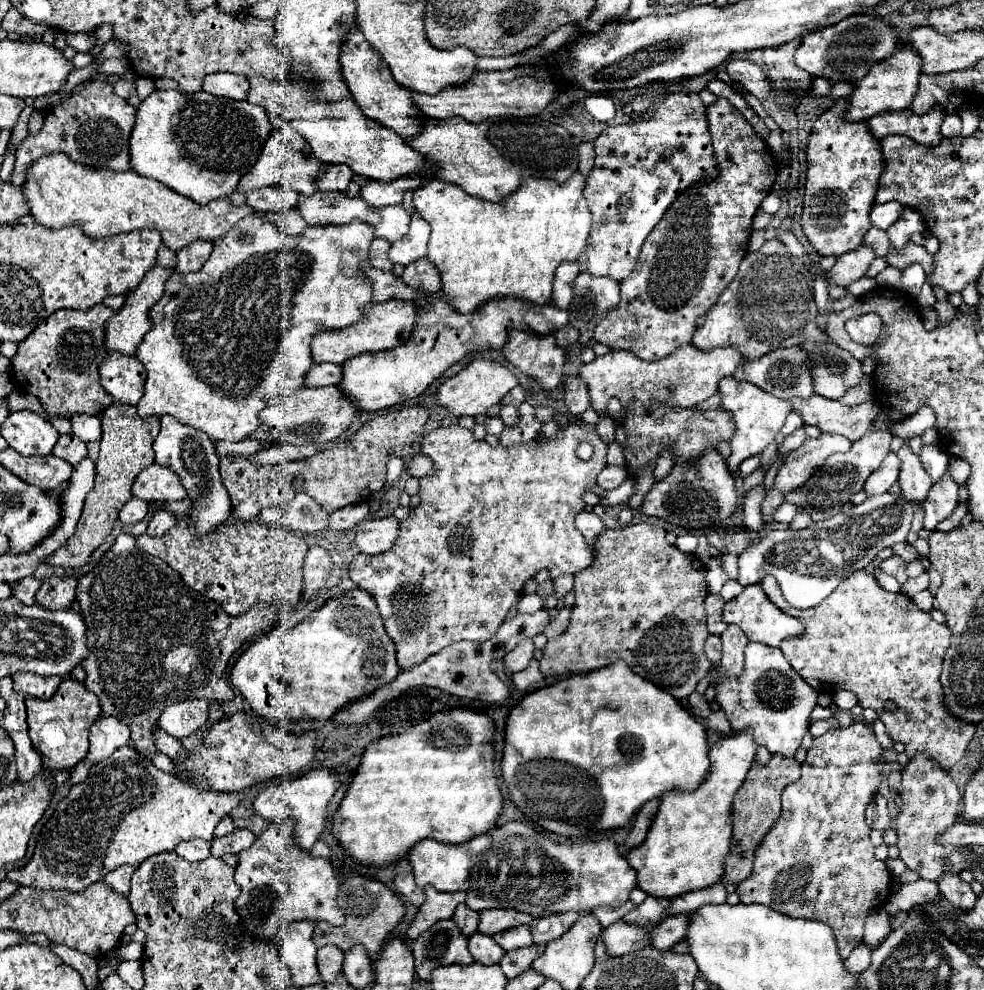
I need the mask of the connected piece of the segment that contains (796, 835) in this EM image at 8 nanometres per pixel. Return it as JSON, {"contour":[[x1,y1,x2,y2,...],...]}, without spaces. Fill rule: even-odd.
{"contour":[[855,722,855,724,851,724,849,728,829,730,829,732,825,732,823,736,815,738,811,750,807,752,807,760,805,760,803,766,801,766,801,770,803,770,801,778,783,790,783,808,781,808,779,820,777,820,777,822,773,824,773,828,765,834,763,842,759,844,759,850,755,850,755,862,753,862,753,872,751,872,751,876,749,876,747,880,743,880,743,882,737,886,737,894,741,896,741,902,743,902,743,904,765,904,765,906,769,906,771,910,781,912,781,914,785,914,785,916,809,918,809,920,825,922,825,924,833,930,833,934,835,934,835,940,837,940,837,948,839,948,841,958,847,958,847,956,853,952,853,948,857,948,857,946,861,944,863,926,865,926,867,914,879,910,881,906,885,906,885,902,887,902,889,896,891,896,891,882,893,882,893,876,891,876,891,872,887,870,885,862,881,862,881,860,875,858,875,854,873,854,875,848,873,848,873,844,871,844,871,840,869,840,869,832,871,832,871,830,869,830,869,826,867,826,867,822,865,822,865,808,867,808,867,804,873,800,873,796,877,794,877,788,879,788,881,780,883,780,883,776,879,774,877,764,875,764,875,758,881,756,881,752,883,752,883,748,879,746,879,742,877,742,877,738,875,738,871,726,867,726,867,724,863,724,863,722]]}

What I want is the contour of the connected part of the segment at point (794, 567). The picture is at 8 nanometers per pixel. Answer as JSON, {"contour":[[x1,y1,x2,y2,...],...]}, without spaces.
{"contour":[[879,494,855,506,849,514,835,514,805,530,773,530,739,556,739,582,759,584,767,574,779,580,783,596,795,608,811,608,827,598,847,574,865,568,879,550,905,542,917,502,903,494]]}

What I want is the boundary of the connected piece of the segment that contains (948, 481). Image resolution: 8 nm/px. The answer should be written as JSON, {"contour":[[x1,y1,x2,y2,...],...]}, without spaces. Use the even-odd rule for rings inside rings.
{"contour":[[943,474,943,478,939,482,935,482,931,486,931,490,927,492,925,500,923,500,923,528,925,530,935,530,937,524,941,520,945,520,947,516,951,516,951,512,955,510,959,496,957,496,959,486,955,484,955,480,951,478,951,474]]}

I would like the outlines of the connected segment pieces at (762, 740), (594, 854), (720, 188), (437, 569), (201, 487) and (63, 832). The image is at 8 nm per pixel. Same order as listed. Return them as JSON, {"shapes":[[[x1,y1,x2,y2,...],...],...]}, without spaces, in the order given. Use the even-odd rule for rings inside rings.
{"shapes":[[[749,642,747,654,745,654,743,678,723,678,723,682,717,684,717,700,735,732,753,728,753,736,759,746,765,746,771,754,783,754,787,758,793,758,797,748,801,746,803,736,807,734,807,728,809,728,807,718,817,704,817,692,789,666,789,662,785,660,779,648]],[[509,822,493,828,471,842,451,846,435,840,421,840,411,846,407,860,413,868,415,882,423,888,427,884,435,886,439,892,457,892,463,890,467,894,465,904,471,910,487,910,487,908,513,908,519,912,527,912,531,916,547,916,553,912,591,912,597,906,621,906,629,900,629,892,637,884,637,874,625,860,625,856,617,850,613,840,599,842,575,842,575,844,559,844,541,836,529,824]],[[717,98,715,104,707,106,707,120,715,158,719,162,719,178,715,182,699,182,699,186,691,186,691,190,683,192,675,200,671,210,667,210,655,230,647,236,635,270,629,274,629,278,623,280,623,284,619,284,619,306,611,310,611,314,607,314,607,318,595,328,595,342,611,350,629,350,647,362,661,360,673,354,679,346,691,342,709,308,719,300,725,286,735,278,739,262,747,254,745,244,751,236,753,216,759,210,759,204,773,190,779,172,773,152,757,138,751,124,729,100]],[[453,424,453,426,447,426,447,428,437,428,437,430,429,432,427,436,423,436,419,452,425,454,427,458,431,458,431,462,433,462,433,472,423,476,423,478,419,478,421,504,417,508,413,508,413,512,399,522,399,536,397,536,397,540,395,540,391,550,387,550,383,554,377,554,377,556,357,554,353,558,353,562,349,564,351,580,359,588,367,590,375,598,375,602,379,606,379,612,381,612,381,618,383,618,383,626,385,626,389,638,395,642,397,664,399,664,401,670,409,670,409,668,421,664,427,656,439,652,441,648,445,648,445,646,449,646,453,642,459,642,459,640,489,640,499,630,499,626,503,624,503,620,505,620,507,612,511,610,511,606,519,600,525,580,533,578,539,570,549,570,551,580,555,580,561,574,579,574,579,572,587,570,593,564,595,550,591,546,587,546,587,540,575,528,573,520,575,520,575,514,579,514,585,508,585,502,581,500,581,494,595,486,597,474,601,472,601,468,605,468,605,462,607,462,607,458,605,458,607,456,605,442,597,436,595,430,589,430,589,428,579,426,579,424,569,424,569,426,561,428,553,440,547,440,547,438,539,436,539,440,535,440,531,444,513,446,513,448,505,448,501,444,497,448,493,448,485,440,483,442,475,440,471,430,465,430,465,428,457,426,457,424]],[[163,416,161,432,153,442,153,450,155,450,155,462,171,468,181,478,181,484,187,490,187,498,193,502,191,510,187,512,189,528,193,528,199,538,211,534,211,530,223,524,231,514,231,500,225,486,221,484,219,456,215,452,213,440,207,438,207,434,203,434,201,430,191,430,189,426,175,422,175,418]],[[123,746,111,758,105,758,99,766,91,768,87,782,71,786,69,794,59,802,57,812,41,830,41,838,31,862,19,870,7,872,7,878,19,886,37,890,81,892,123,864,139,866,153,854,173,852,181,840,213,840,215,826,239,804,239,800,239,792,195,790,191,784,179,780,177,776,161,772,153,766,153,762,147,762,147,758,139,758,131,746]]]}

